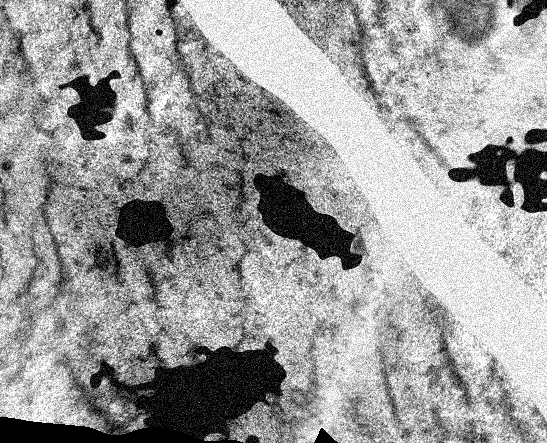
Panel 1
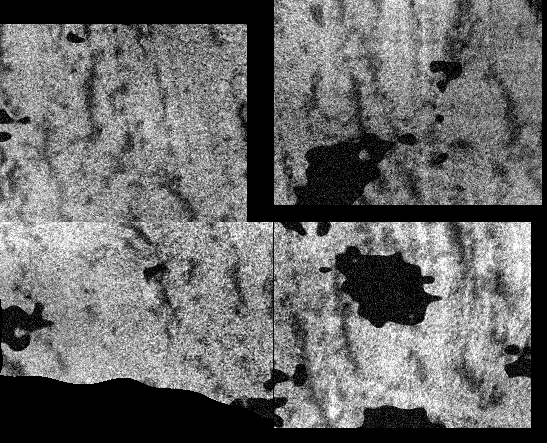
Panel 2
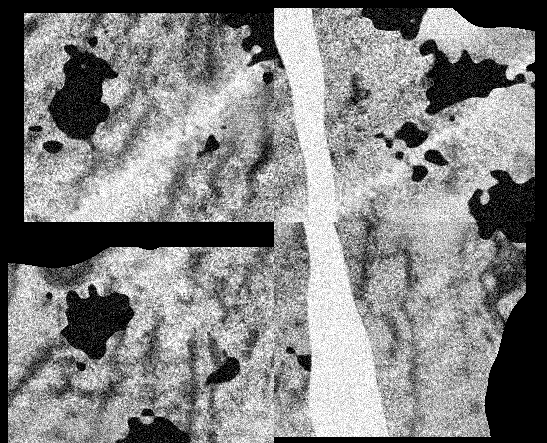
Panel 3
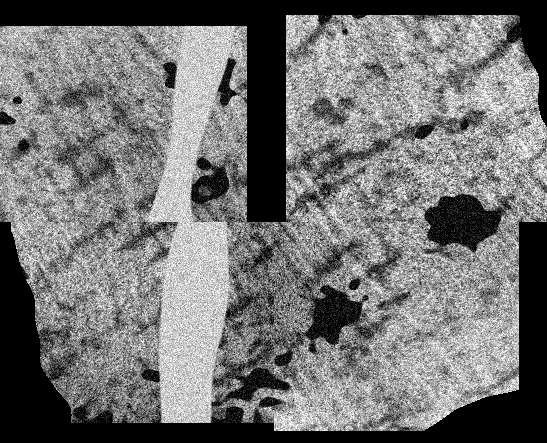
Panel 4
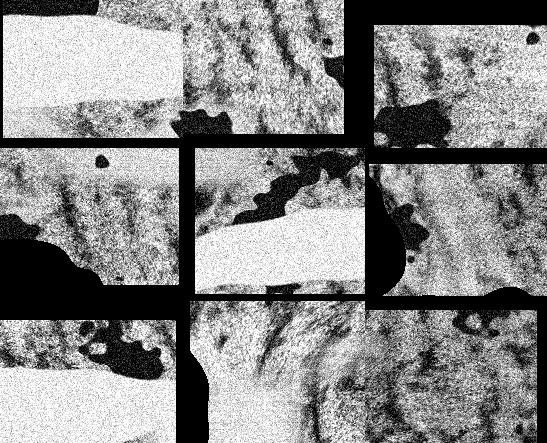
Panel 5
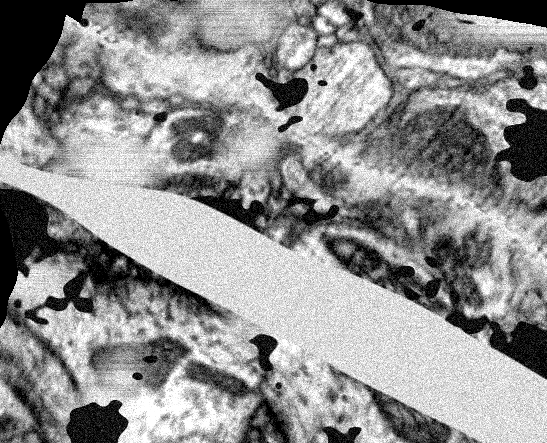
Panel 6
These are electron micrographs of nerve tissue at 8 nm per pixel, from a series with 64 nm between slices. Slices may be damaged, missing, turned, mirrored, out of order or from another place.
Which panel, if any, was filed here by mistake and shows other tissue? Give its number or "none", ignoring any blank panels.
6

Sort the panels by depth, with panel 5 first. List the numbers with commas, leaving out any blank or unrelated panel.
5, 2, 3, 4, 1

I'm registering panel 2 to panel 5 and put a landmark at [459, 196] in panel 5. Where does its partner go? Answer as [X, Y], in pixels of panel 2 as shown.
[84, 243]

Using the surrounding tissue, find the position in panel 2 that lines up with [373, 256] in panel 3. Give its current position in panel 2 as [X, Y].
[117, 186]

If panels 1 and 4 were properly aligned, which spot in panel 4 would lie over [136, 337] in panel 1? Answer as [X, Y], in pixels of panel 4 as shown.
[429, 268]

